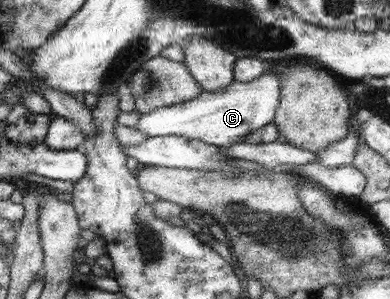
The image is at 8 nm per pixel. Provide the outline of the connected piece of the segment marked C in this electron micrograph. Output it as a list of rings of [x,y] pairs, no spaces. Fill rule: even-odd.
[[[272,70],[264,77],[250,82],[230,83],[228,87],[214,92],[202,91],[200,96],[164,108],[157,108],[148,114],[139,115],[137,128],[150,137],[183,136],[190,140],[201,140],[206,144],[230,146],[244,143],[251,132],[261,130],[270,124],[280,104],[281,84]]]

